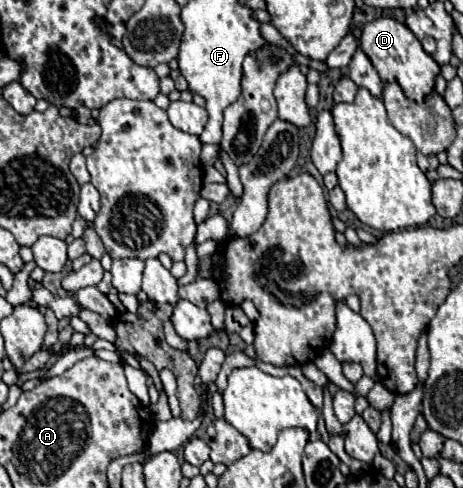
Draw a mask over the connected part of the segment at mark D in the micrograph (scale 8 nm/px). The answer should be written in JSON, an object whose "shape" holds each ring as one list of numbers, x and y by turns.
{"shape":[[380,17,362,27,360,47,372,61,374,69,378,71,382,81,398,81,398,85,404,89,404,93,420,101,434,89,434,75,440,71,440,65,422,49,420,41,414,37,414,33,400,21,390,17]]}

